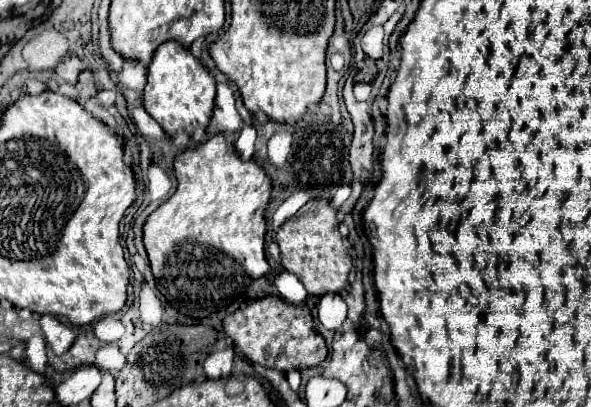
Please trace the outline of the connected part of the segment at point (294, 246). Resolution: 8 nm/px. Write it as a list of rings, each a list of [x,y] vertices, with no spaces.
[[[312,199],[302,209],[298,209],[296,215],[286,219],[286,223],[276,233],[284,269],[294,273],[310,295],[340,293],[348,285],[348,273],[354,267],[350,257],[352,243],[340,235],[336,215],[338,211],[328,201]]]

